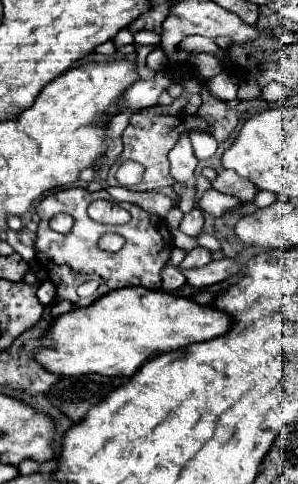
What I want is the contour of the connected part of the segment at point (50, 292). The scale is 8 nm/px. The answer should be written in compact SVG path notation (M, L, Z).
M41 281L39 289L37 289L37 297L43 305L51 305L53 297L55 297L55 287L51 285L51 281Z

